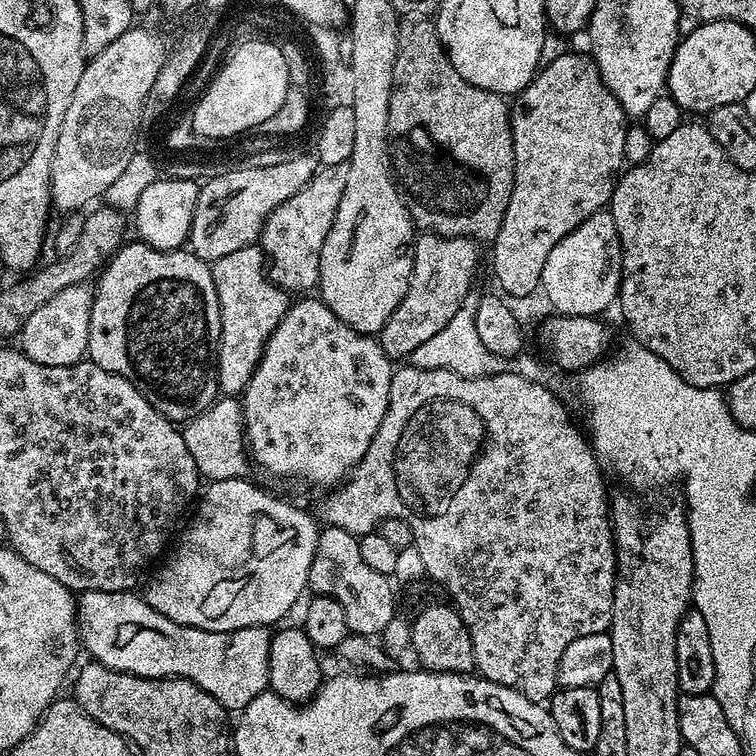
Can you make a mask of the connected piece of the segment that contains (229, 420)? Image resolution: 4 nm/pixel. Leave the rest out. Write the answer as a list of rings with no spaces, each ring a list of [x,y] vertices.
[[[221,395],[202,414],[182,428],[184,441],[194,458],[194,466],[205,481],[238,480],[249,475],[250,453],[244,438],[244,413],[237,397]]]

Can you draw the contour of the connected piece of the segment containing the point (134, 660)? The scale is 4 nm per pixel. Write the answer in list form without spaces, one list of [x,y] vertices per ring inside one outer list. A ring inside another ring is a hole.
[[[135,591],[81,592],[76,606],[76,627],[83,651],[110,670],[142,678],[166,680],[177,676],[198,685],[226,710],[242,710],[268,688],[268,663],[273,633],[264,626],[233,632],[211,632],[186,626],[158,614]]]

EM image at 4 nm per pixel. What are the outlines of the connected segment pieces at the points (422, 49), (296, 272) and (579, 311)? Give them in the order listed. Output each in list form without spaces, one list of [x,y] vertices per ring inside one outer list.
[[[408,18],[399,25],[396,34],[396,65],[394,66],[394,74],[392,75],[392,93],[390,94],[390,118],[388,119],[388,150],[387,155],[390,157],[390,168],[394,173],[394,179],[403,195],[406,197],[408,212],[412,215],[413,225],[417,229],[424,232],[433,232],[439,236],[467,236],[470,240],[477,242],[491,242],[495,240],[498,230],[502,230],[502,218],[506,218],[506,210],[510,206],[510,194],[514,190],[514,142],[512,141],[512,113],[510,104],[501,93],[491,92],[490,90],[482,90],[478,86],[474,86],[470,82],[466,82],[466,78],[462,78],[462,74],[458,74],[458,70],[454,70],[454,66],[448,60],[448,53],[444,51],[439,34],[436,33],[435,23],[428,18]]]
[[[329,164],[321,167],[302,186],[298,194],[286,198],[266,218],[260,231],[259,247],[270,261],[270,279],[289,294],[308,294],[320,283],[320,251],[326,234],[336,217],[338,202],[342,202],[342,190],[346,190],[347,164]]]
[[[611,211],[595,212],[590,218],[578,225],[573,232],[566,234],[554,250],[546,258],[546,266],[542,266],[540,288],[544,296],[553,304],[555,311],[561,316],[595,316],[599,317],[608,307],[617,303],[620,295],[620,235],[618,226],[614,226]]]

